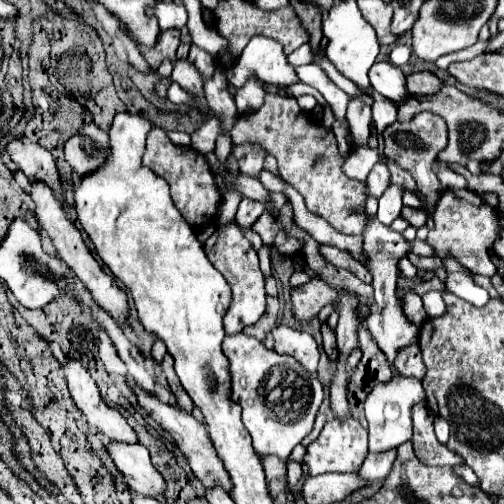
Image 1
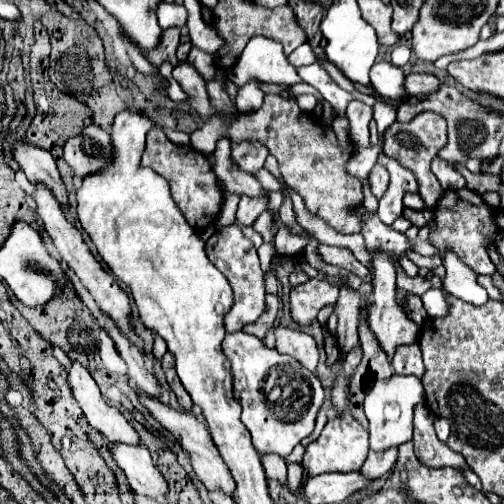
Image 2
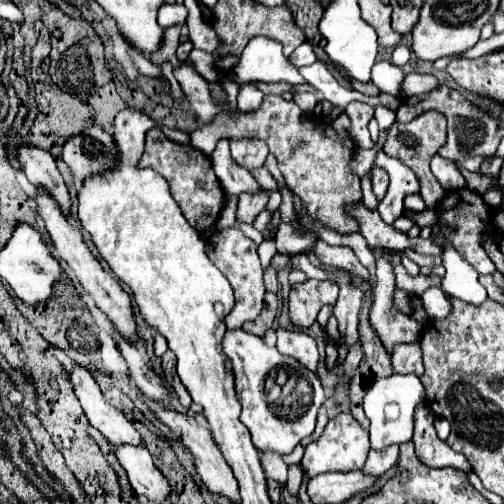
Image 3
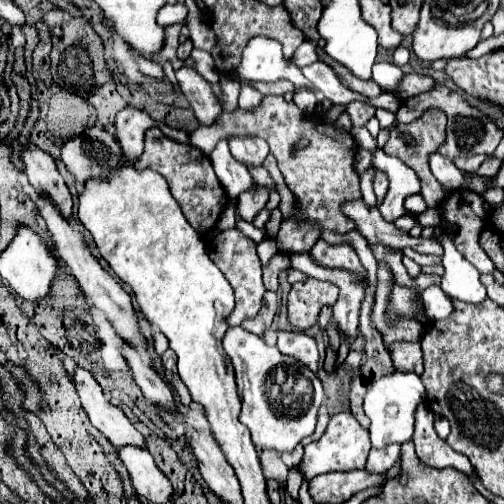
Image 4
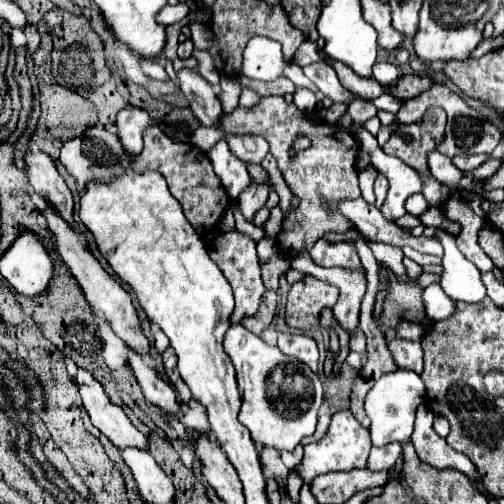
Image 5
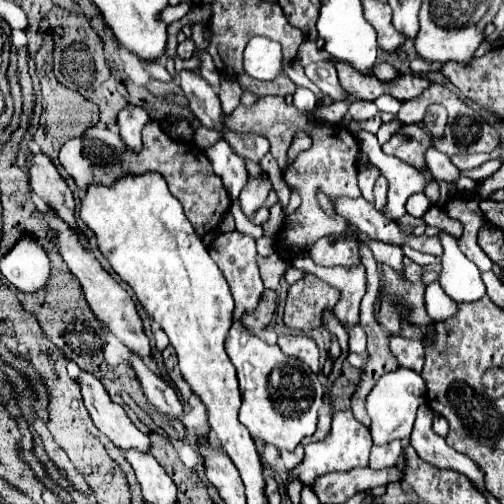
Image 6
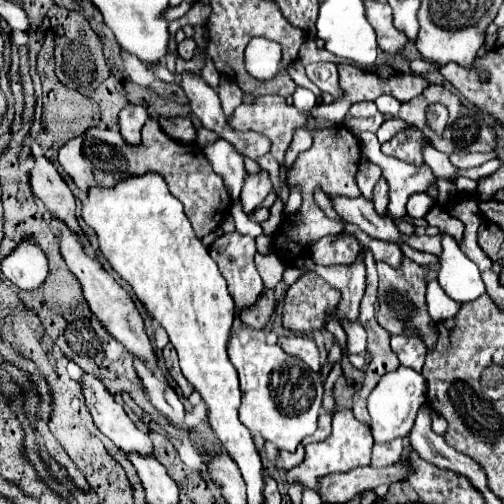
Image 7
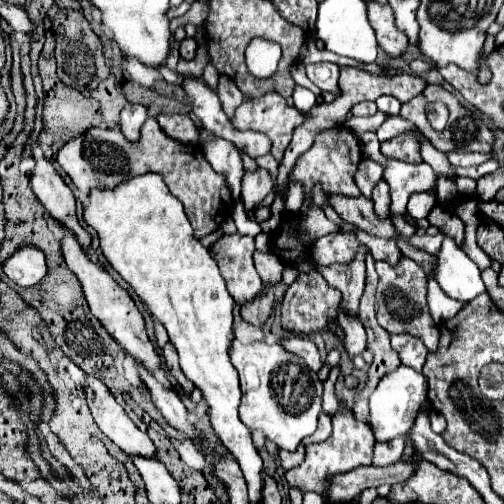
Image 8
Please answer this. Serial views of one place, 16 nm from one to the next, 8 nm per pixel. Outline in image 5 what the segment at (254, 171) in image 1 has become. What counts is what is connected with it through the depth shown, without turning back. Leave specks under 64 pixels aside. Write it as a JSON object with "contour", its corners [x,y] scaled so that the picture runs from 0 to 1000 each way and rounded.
{"contour":[[[448,266],[448,282],[456,286],[460,302],[476,317],[492,317],[512,325],[528,302],[532,302],[532,282],[520,270],[468,270],[468,266]]]}

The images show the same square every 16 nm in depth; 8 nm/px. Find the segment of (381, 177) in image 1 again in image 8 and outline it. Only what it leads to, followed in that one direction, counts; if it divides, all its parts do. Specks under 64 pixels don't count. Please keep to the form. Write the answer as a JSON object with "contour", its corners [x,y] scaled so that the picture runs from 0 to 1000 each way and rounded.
{"contour":[[[754,357],[754,361],[742,369],[738,401],[742,401],[742,421],[746,421],[746,429],[750,429],[754,437],[770,433],[770,417],[774,417],[774,381],[770,381],[766,357]]]}

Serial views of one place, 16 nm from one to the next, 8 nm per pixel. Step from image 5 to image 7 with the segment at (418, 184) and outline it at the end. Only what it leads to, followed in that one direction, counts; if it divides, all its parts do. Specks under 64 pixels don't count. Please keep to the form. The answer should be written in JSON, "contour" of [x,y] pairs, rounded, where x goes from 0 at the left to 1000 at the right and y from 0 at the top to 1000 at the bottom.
{"contour":[[[730,262],[730,274],[710,274],[718,290],[718,306],[758,333],[758,349],[774,365],[774,405],[770,405],[770,433],[802,429],[806,401],[817,385],[849,377],[865,349],[849,325],[802,325],[798,317],[762,310],[754,302],[750,282],[742,282],[742,266]]]}

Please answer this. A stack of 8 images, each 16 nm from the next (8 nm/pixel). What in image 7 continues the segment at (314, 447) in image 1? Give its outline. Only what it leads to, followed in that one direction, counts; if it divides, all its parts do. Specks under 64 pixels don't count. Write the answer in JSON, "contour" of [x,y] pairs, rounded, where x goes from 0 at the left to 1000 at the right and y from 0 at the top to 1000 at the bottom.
{"contour":[[[675,813],[659,825],[659,861],[643,877],[611,881],[607,885],[607,909],[595,925],[567,937],[571,960],[591,960],[599,972],[635,972],[635,952],[663,937],[690,937],[710,925],[730,925],[738,905],[742,869],[734,857],[734,845],[710,837],[694,813]]]}

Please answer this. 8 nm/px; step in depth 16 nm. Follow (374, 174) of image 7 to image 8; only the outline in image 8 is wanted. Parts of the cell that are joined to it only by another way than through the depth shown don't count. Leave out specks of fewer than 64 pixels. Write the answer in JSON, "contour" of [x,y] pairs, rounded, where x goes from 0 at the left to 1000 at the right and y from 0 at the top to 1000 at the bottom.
{"contour":[[[724,310],[712,321],[706,339],[706,365],[710,365],[716,385],[736,395],[740,373],[758,349],[758,329]]]}

